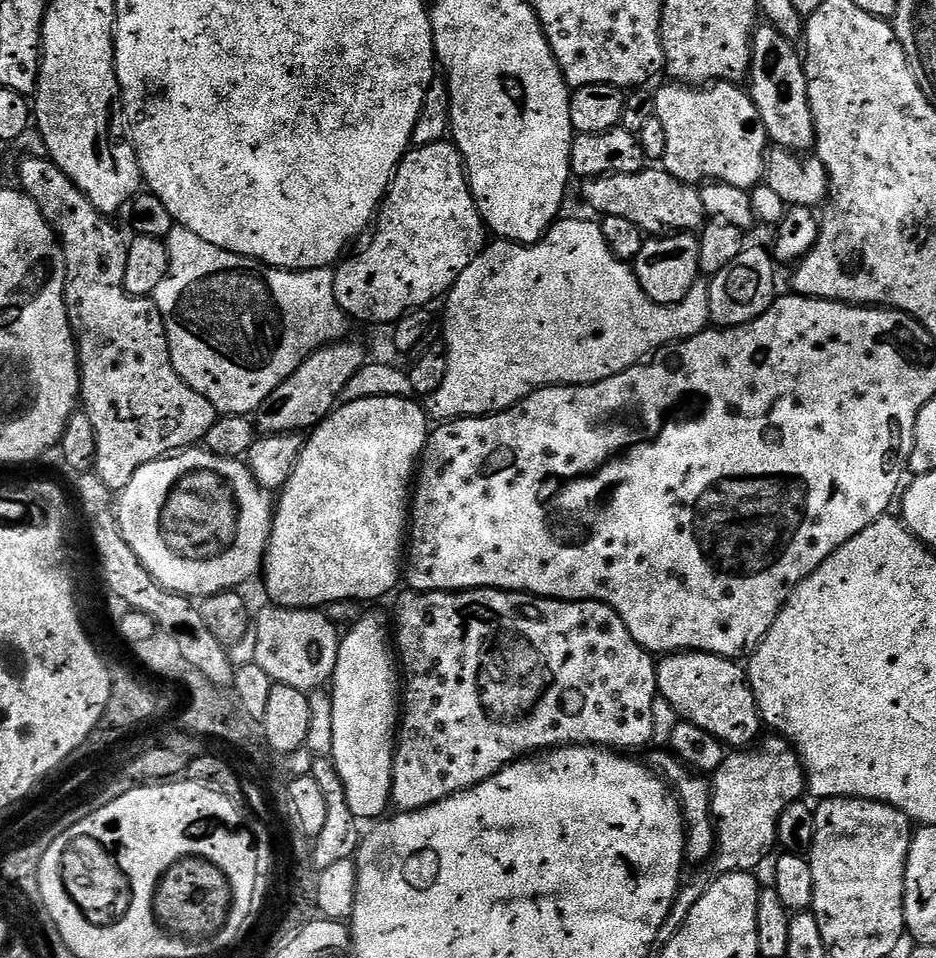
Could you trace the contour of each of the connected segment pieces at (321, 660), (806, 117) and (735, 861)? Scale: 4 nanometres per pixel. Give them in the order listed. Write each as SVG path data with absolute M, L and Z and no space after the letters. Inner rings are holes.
M267 607L260 613L256 612L254 616L254 623L257 626L257 652L254 662L259 668L266 670L266 674L275 683L294 686L306 693L312 692L313 689L323 689L331 681L334 666L338 662L341 633L338 631L337 625L320 610Z
M771 26L757 27L751 39L751 60L749 62L746 77L746 91L751 96L758 114L764 123L764 129L768 131L768 139L775 147L785 148L791 152L808 154L816 147L816 131L814 130L814 118L808 101L808 79L804 73L804 61L789 37L784 36Z
M766 736L747 750L729 751L722 766L711 777L710 807L716 830L714 861L717 873L756 870L764 855L777 847L776 827L782 810L805 795L806 781L800 755L784 737Z

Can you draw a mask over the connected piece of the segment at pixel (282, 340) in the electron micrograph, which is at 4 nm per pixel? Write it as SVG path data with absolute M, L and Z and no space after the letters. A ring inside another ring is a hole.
M179 226L172 227L170 234L166 237L166 243L168 245L168 269L162 282L158 282L154 299L156 309L162 314L166 326L166 338L170 346L172 365L192 389L202 394L214 405L217 413L225 416L248 416L255 413L256 408L262 406L266 398L270 398L275 388L280 384L285 384L296 373L303 360L320 348L339 341L347 333L344 331L347 330L348 324L350 325L350 320L344 315L344 311L340 309L336 301L332 268L315 268L305 272L286 272L283 268L269 268L268 265L261 264L258 260L250 260L246 256L227 252L218 246L210 246L210 242L202 242L198 234L190 234L190 230Z

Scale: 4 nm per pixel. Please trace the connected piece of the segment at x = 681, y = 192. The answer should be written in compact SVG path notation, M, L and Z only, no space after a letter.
M648 166L643 172L634 174L602 176L585 184L588 185L584 188L584 200L592 204L601 217L626 218L653 237L678 232L696 234L706 224L699 189L682 183L660 166Z

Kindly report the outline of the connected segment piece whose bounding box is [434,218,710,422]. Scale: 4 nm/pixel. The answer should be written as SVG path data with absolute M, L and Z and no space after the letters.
M557 219L543 240L536 244L514 244L510 240L502 239L492 242L496 244L489 243L480 256L474 258L474 262L470 262L466 270L462 270L462 274L447 293L448 309L444 312L445 342L443 343L446 345L448 369L446 378L442 378L442 386L438 386L434 394L436 412L440 415L441 421L459 420L466 416L491 416L494 412L504 412L508 408L513 408L519 400L525 399L537 388L596 384L600 380L617 376L619 372L634 367L645 358L651 357L657 350L687 340L689 336L697 336L709 327L710 298L707 283L696 283L680 304L655 304L642 290L635 271L625 261L619 260L610 250L610 246L606 246L606 238L602 238L602 230L595 219L593 221L564 219Z

